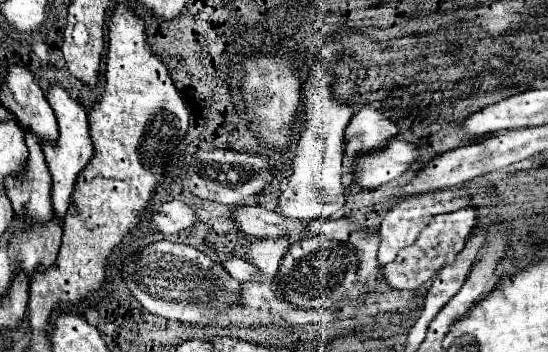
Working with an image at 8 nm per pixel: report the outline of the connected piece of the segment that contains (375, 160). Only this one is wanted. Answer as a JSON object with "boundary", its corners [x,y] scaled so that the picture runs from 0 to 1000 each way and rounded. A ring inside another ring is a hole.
{"boundary":[[[717,398],[710,403],[710,426],[703,426],[703,438],[666,438],[666,449],[659,449],[659,472],[648,483],[651,523],[662,534],[688,534],[706,523],[743,489],[761,443],[765,432],[757,409]]]}

